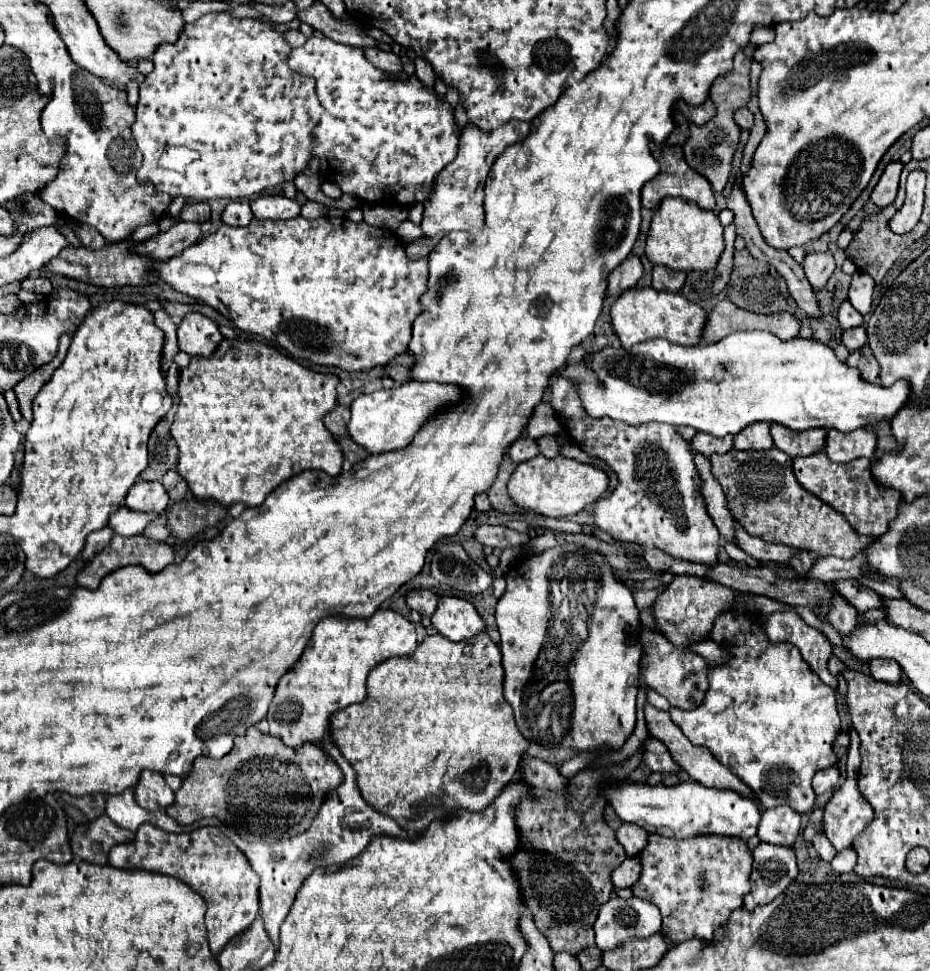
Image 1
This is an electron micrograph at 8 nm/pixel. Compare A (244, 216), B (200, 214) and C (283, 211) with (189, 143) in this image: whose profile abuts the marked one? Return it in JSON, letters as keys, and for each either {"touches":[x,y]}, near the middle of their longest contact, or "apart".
{"A":{"touches":[239,200]},"B":{"touches":[197,200]},"C":{"touches":[258,195]}}

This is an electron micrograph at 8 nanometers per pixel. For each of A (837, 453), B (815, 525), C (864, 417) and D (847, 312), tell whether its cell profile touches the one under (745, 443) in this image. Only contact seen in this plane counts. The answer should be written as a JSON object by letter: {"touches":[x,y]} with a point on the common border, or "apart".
{"A":"apart","B":{"touches":[752,450]},"C":{"touches":[749,425]},"D":"apart"}

